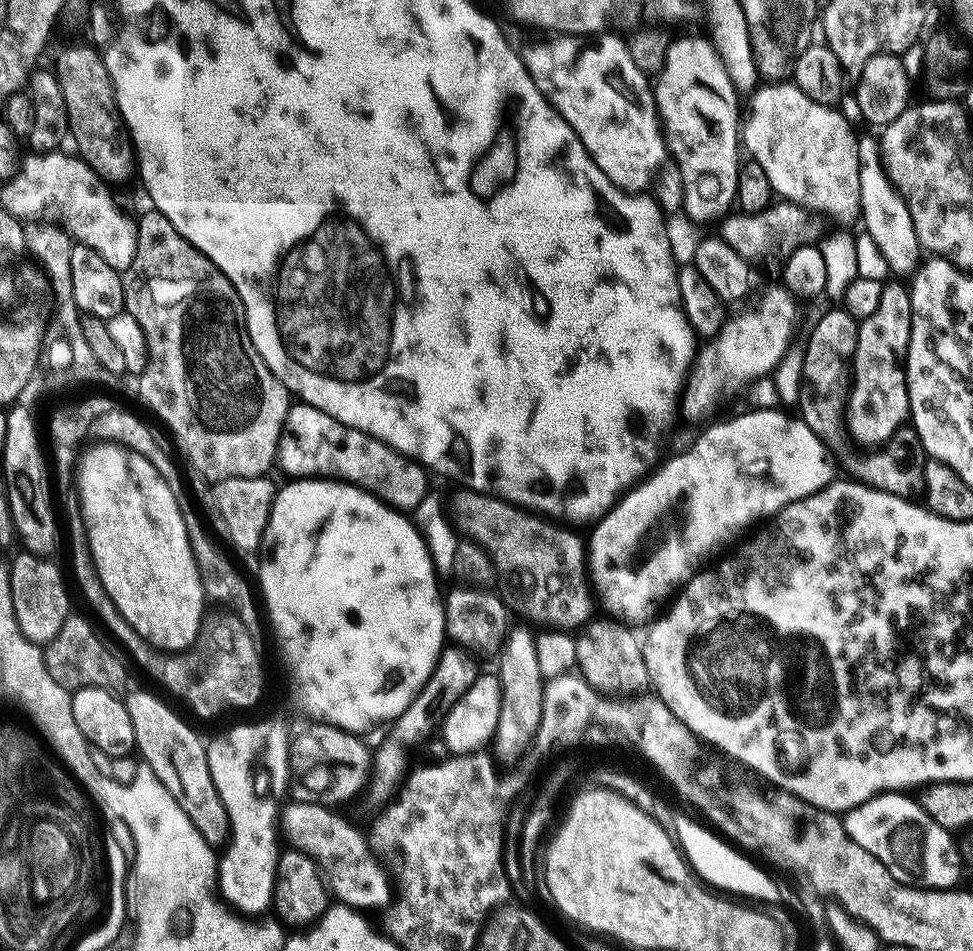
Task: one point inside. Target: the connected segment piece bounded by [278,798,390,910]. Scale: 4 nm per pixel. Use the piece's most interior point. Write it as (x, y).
(353, 876)

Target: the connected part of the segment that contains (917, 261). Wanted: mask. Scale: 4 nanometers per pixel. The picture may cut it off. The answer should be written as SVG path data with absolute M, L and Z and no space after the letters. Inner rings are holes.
M859 137L860 158L860 207L862 209L863 231L874 238L878 250L882 250L882 258L886 258L889 273L896 278L908 278L915 273L922 263L922 249L918 242L918 234L914 230L914 218L910 218L910 210L900 197L900 192L884 173L884 165L880 159L880 145L877 137Z

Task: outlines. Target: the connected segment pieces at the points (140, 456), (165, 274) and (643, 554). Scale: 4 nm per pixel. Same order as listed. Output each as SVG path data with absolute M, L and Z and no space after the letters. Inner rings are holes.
M96 442L93 448L85 447L78 460L75 469L75 488L80 495L81 514L84 516L84 524L88 527L88 541L92 557L96 559L96 569L104 581L104 588L110 593L114 606L119 608L122 618L126 618L129 626L136 631L149 644L167 652L180 652L188 648L194 642L194 638L200 633L201 623L206 615L206 597L204 587L200 581L200 571L195 564L194 554L191 553L190 538L187 537L187 522L185 509L176 501L174 488L164 481L161 469L147 460L142 452L137 452L119 442Z
M148 210L144 217L139 217L138 225L137 253L134 254L133 261L130 262L129 268L122 272L122 275L124 277L125 309L138 322L138 326L142 326L148 343L148 364L138 376L140 396L144 399L145 406L172 431L172 436L176 439L181 454L192 463L193 470L198 475L205 476L209 482L226 478L254 478L271 473L271 468L274 468L278 460L280 435L284 433L284 423L290 407L290 393L287 386L270 370L270 366L266 366L262 354L258 354L258 350L254 350L254 342L250 342L248 333L244 303L238 290L230 282L230 278L210 258L204 256L191 241L184 238L163 213Z
M756 408L753 412L744 412L741 416L734 416L730 420L722 420L718 424L714 424L706 429L685 452L680 452L677 456L672 456L668 461L666 460L655 471L645 476L635 488L625 492L608 513L595 521L593 528L596 529L593 530L592 537L587 537L586 540L586 571L591 591L594 593L599 607L600 604L604 607L603 615L605 617L611 618L616 622L623 622L629 626L637 626L636 624L642 623L643 620L645 622L651 621L657 615L658 609L656 607L664 599L667 601L677 589L692 579L697 569L705 563L703 560L707 558L708 552L718 551L723 544L730 543L739 532L745 531L744 533L747 533L753 527L751 524L755 520L761 519L760 521L763 521L765 518L775 516L791 500L801 500L818 490L822 490L832 483L833 480L837 479L838 476L838 468L834 463L833 454L822 442L822 438L818 438L818 434L814 434L814 430L810 430L810 426L806 426L806 422L800 419L799 415L792 414L792 416L787 416L786 413L779 412L776 408Z

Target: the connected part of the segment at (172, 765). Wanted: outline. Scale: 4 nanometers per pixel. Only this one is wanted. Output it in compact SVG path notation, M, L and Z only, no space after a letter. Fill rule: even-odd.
M138 690L126 696L124 701L134 725L135 749L141 759L145 759L147 767L170 790L182 810L186 810L187 817L206 842L215 848L223 847L229 841L231 824L225 804L210 776L208 749L203 738L201 740L184 719L150 692Z

